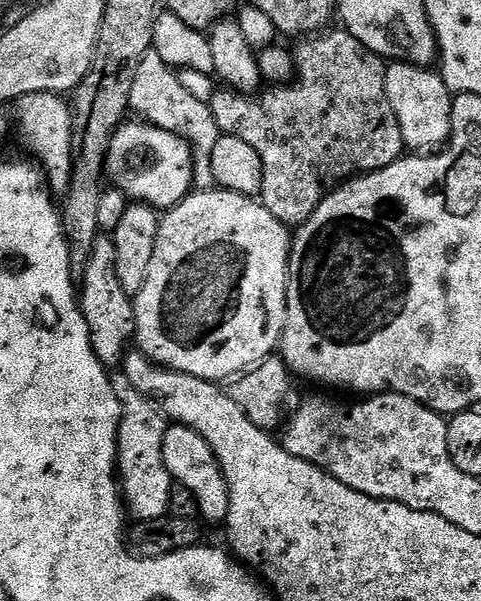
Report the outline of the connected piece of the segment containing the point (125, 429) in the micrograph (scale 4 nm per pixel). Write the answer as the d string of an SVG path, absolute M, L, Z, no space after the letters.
M123 371L116 372L111 381L122 412L117 440L118 478L126 508L138 522L162 519L170 512L170 491L175 485L163 461L163 437L168 420L156 404L135 389Z

